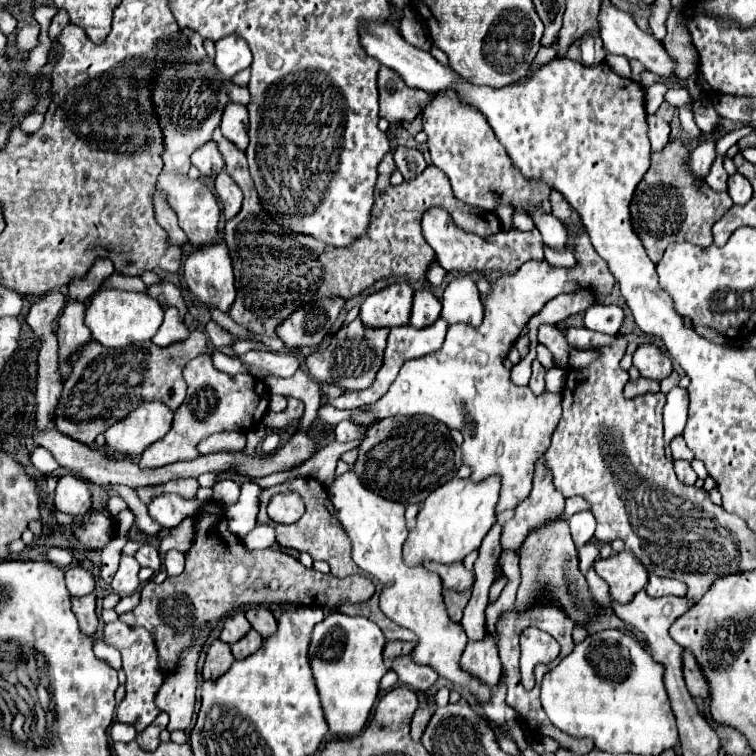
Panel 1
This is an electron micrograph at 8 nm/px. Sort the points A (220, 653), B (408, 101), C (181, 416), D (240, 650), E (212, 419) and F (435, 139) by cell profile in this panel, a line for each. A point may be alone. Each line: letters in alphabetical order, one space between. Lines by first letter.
A
B
C E
D
F

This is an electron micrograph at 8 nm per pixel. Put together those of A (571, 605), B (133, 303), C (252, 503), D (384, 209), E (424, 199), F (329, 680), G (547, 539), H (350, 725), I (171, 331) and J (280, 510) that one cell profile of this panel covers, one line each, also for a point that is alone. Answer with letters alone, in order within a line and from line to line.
A G
B
C
D E
F H
I
J

